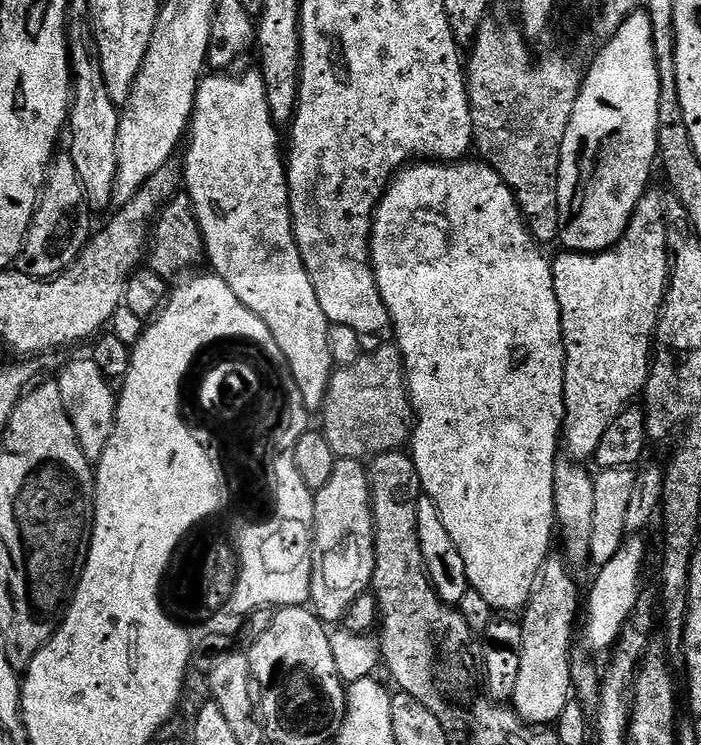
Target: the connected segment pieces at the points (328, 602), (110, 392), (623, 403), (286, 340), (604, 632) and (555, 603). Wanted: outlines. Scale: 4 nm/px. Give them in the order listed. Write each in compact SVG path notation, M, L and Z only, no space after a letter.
M337 459L330 482L315 492L314 522L310 526L312 542L312 599L310 607L325 625L336 626L343 621L354 598L369 591L376 565L376 523L372 520L372 484L368 481L368 469L359 460Z
M91 358L84 360L72 360L58 375L58 383L62 390L62 402L66 406L66 414L74 426L74 434L82 446L89 462L99 461L100 455L106 450L106 446L112 437L112 431L116 425L117 393L113 385L98 370L98 366Z
M649 190L638 202L622 238L613 248L608 248L604 252L593 252L585 254L582 252L561 251L561 256L557 260L551 261L552 277L554 278L554 294L558 298L560 307L560 317L562 318L562 334L564 335L564 418L562 421L562 448L569 457L577 462L588 462L595 457L598 450L598 442L602 442L602 434L622 414L624 408L633 403L636 395L645 391L648 380L648 359L652 356L652 335L655 337L658 332L658 321L660 319L660 309L664 306L664 294L668 290L668 278L670 275L670 257L668 254L668 229L670 221L666 211L665 197L660 197L655 190Z
M259 71L244 72L241 76L205 75L196 91L196 109L192 112L190 135L186 140L188 153L184 156L182 184L183 187L184 184L188 187L185 188L186 195L192 199L192 208L196 211L196 221L200 224L200 229L204 235L204 251L207 263L212 263L211 271L215 275L222 277L226 282L226 286L230 286L230 290L234 290L234 295L238 298L238 302L242 302L242 306L246 306L254 314L258 314L258 318L262 318L262 322L266 322L266 326L272 332L274 342L278 342L278 350L282 350L286 368L292 371L292 376L296 379L293 380L294 386L298 390L302 390L302 402L305 409L312 410L312 408L316 408L316 410L320 410L324 407L324 399L328 393L328 387L332 381L334 371L334 365L330 358L330 338L328 337L330 325L326 314L322 314L322 306L318 306L318 294L314 294L314 286L310 282L310 274L302 262L302 254L296 245L296 235L292 229L292 211L288 201L286 160L282 155L282 144L280 148L280 136L276 132L279 132L278 126L270 118L270 106L266 102L266 86L264 85L264 79L260 77Z
M628 538L618 550L618 554L610 558L610 562L599 565L597 572L600 573L593 578L592 589L586 592L586 603L582 608L584 640L588 643L589 653L604 651L607 653L616 647L624 627L628 625L632 613L637 611L638 603L641 601L640 579L644 576L644 559L647 556L648 548L640 538Z
M549 555L540 571L532 597L528 600L528 607L523 609L524 620L519 621L522 630L522 663L518 665L518 682L514 686L510 704L524 719L525 724L555 725L562 710L566 710L574 696L572 623L575 620L577 623L578 620L578 605L582 600L582 592L576 589L576 580L572 575L573 569L563 555Z

